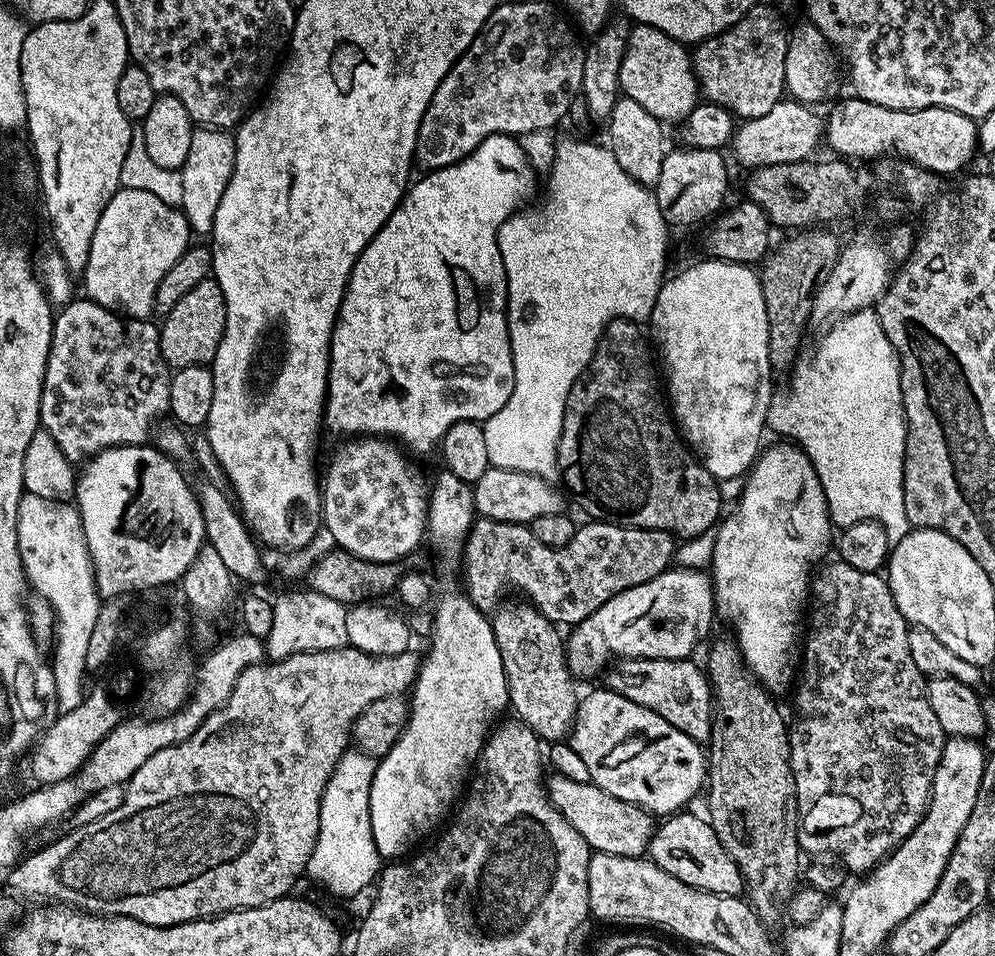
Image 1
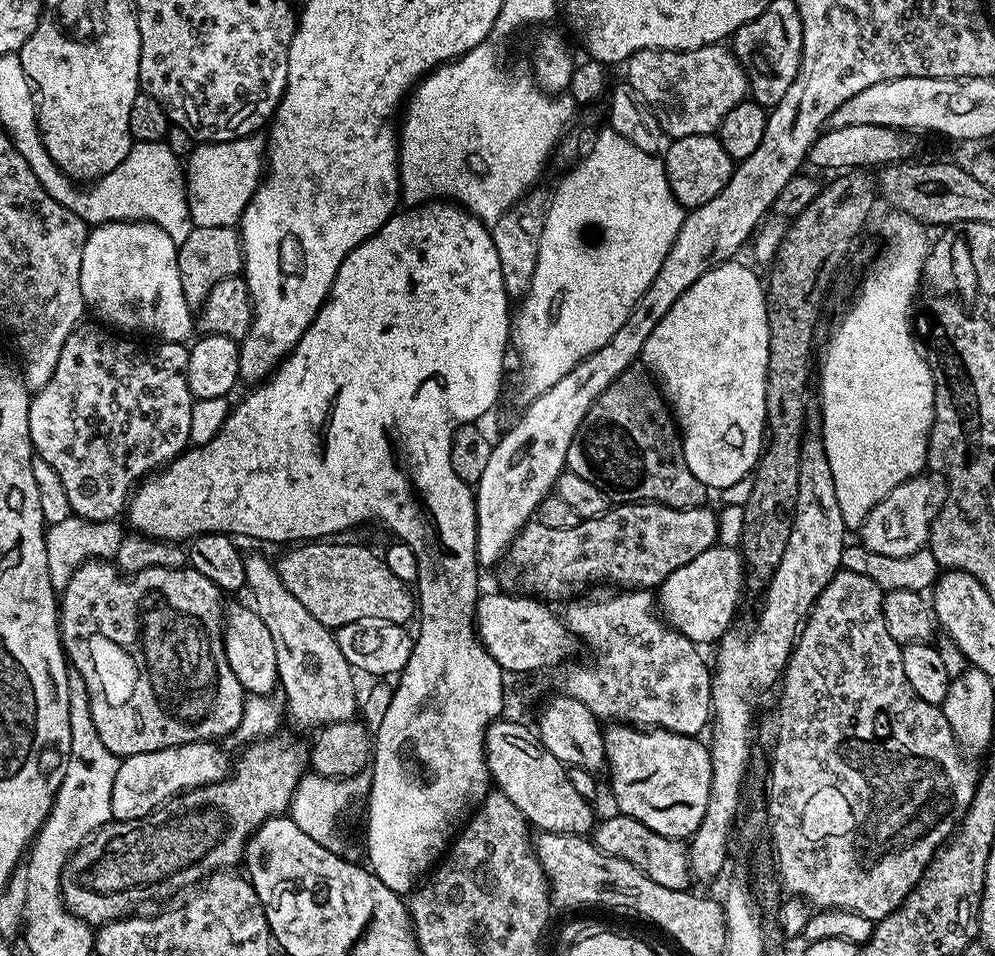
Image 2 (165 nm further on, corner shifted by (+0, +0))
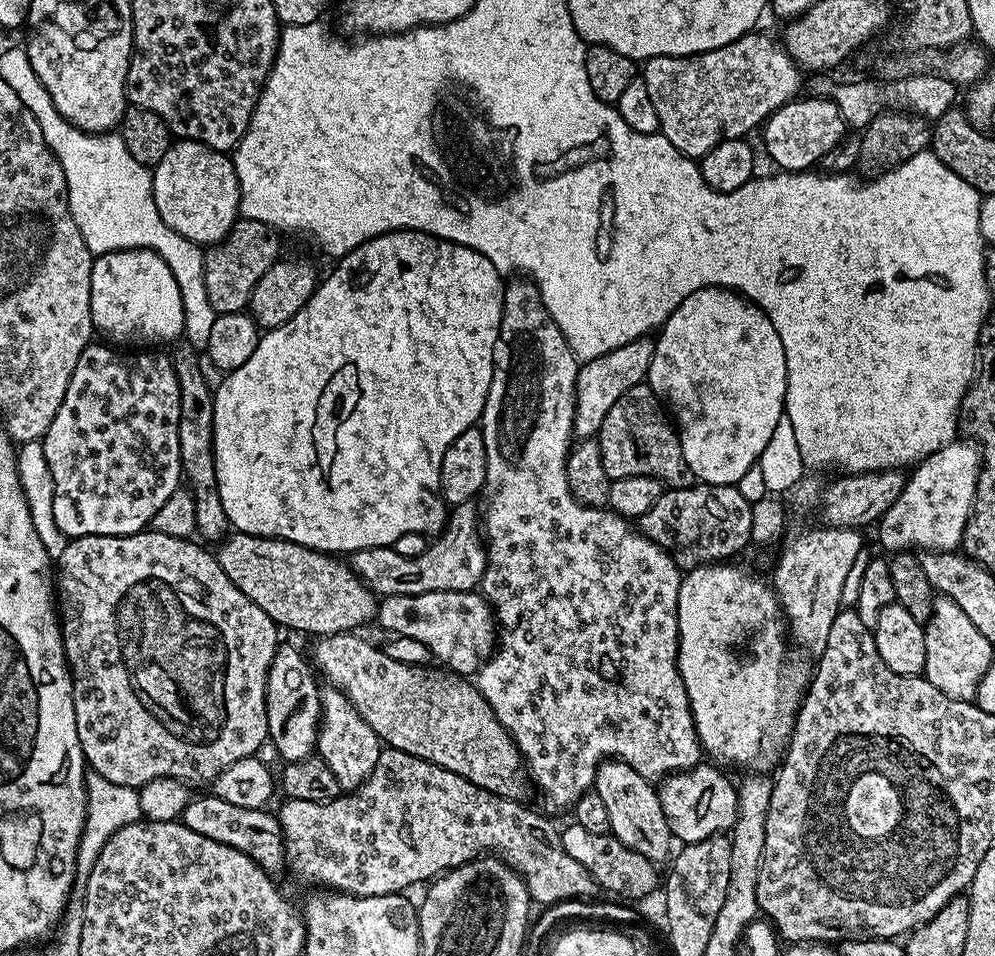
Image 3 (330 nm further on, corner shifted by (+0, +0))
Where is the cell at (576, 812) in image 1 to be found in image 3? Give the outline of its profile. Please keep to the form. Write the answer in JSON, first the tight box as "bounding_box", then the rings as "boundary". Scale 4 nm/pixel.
{"bounding_box":[314,632,530,799],"boundary":[[[340,632],[336,636],[319,637],[315,641],[314,664],[319,675],[324,675],[331,687],[339,688],[346,694],[354,710],[358,710],[358,714],[366,718],[370,730],[374,730],[374,734],[380,737],[387,747],[431,760],[438,766],[468,779],[482,790],[492,791],[496,795],[505,796],[506,799],[525,799],[524,795],[527,794],[528,788],[530,789],[526,761],[516,743],[512,741],[512,735],[504,729],[502,722],[498,722],[494,710],[490,710],[490,702],[482,698],[471,679],[459,674],[449,674],[444,670],[435,672],[432,668],[415,668],[412,664],[403,664],[402,661],[387,656],[382,649],[375,648],[370,641],[356,635],[360,634]]]}

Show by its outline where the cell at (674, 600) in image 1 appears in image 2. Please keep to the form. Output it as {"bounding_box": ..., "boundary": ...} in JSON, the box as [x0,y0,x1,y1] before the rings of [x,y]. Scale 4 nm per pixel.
{"bounding_box":[658,546,746,646],"boundary":[[[717,546],[698,554],[686,566],[678,566],[670,578],[666,578],[658,589],[658,608],[668,627],[675,628],[686,638],[690,638],[697,646],[715,645],[720,637],[724,635],[727,628],[733,627],[736,616],[736,607],[740,604],[740,591],[744,588],[746,581],[746,569],[744,558],[736,548],[725,548]]]}

